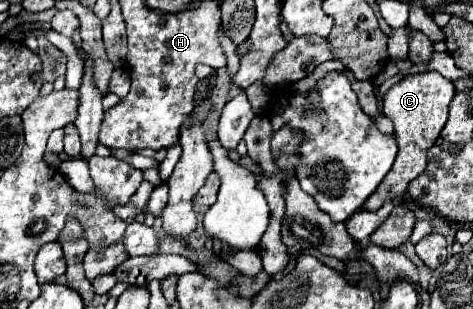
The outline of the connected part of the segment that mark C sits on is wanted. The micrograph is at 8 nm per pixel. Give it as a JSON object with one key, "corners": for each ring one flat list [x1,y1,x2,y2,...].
{"corners":[[436,71,406,75,402,81,394,83,382,101,382,113,392,119,394,123,394,137,398,143,398,155,394,161,394,169,386,175,386,181,378,185,378,189,370,195,364,209,376,211,386,199,396,199,406,193,408,183,416,179,426,169,426,149,432,147,436,137,440,135,446,119,448,119,448,105,454,97,456,89,452,81,442,77]]}

